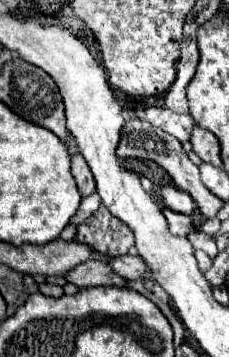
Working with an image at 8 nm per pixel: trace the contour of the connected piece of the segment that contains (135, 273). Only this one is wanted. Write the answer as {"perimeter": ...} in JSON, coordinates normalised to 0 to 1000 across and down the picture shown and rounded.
{"perimeter":[[[520,714],[520,720],[485,725],[476,742],[493,748],[493,759],[511,770],[528,770],[555,787],[616,782],[633,770],[633,748],[642,748],[616,720],[581,720],[581,714]]]}

